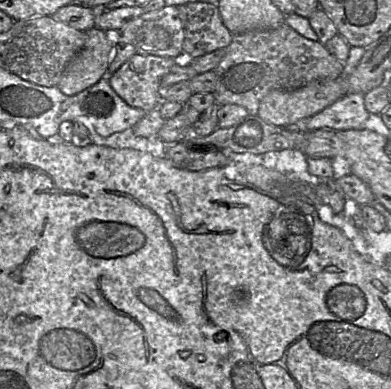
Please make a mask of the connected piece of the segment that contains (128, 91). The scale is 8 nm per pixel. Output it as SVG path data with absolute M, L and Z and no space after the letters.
M134 54L109 76L113 90L131 107L147 111L162 102L160 81L175 65L174 58Z

